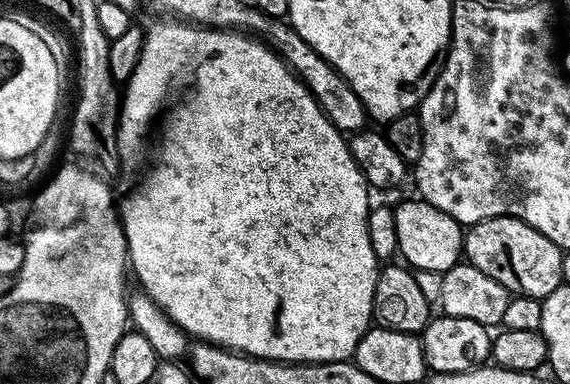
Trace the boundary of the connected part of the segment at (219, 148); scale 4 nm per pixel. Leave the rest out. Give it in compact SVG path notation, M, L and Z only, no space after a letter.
M180 21L168 24L170 27L145 27L143 31L143 42L141 45L141 66L135 69L135 73L127 81L128 86L133 86L129 92L124 92L121 101L121 122L117 128L117 149L119 152L120 170L125 170L125 175L133 184L129 192L119 203L119 214L121 226L125 229L125 245L127 248L127 263L137 274L140 290L155 301L159 310L165 312L165 316L175 325L179 325L188 335L194 339L204 339L207 343L216 343L218 347L227 347L230 351L239 351L242 355L254 355L260 359L275 359L279 363L340 363L348 360L356 352L357 342L369 330L374 322L373 298L375 297L375 285L377 284L377 273L379 261L375 257L375 249L371 249L371 237L367 233L367 221L371 210L369 194L371 188L365 181L365 175L361 172L361 166L355 161L351 153L346 136L323 113L323 109L311 97L311 93L301 80L290 71L285 60L271 47L266 47L260 39L249 33L239 31L221 31L217 27L199 27L186 25Z

